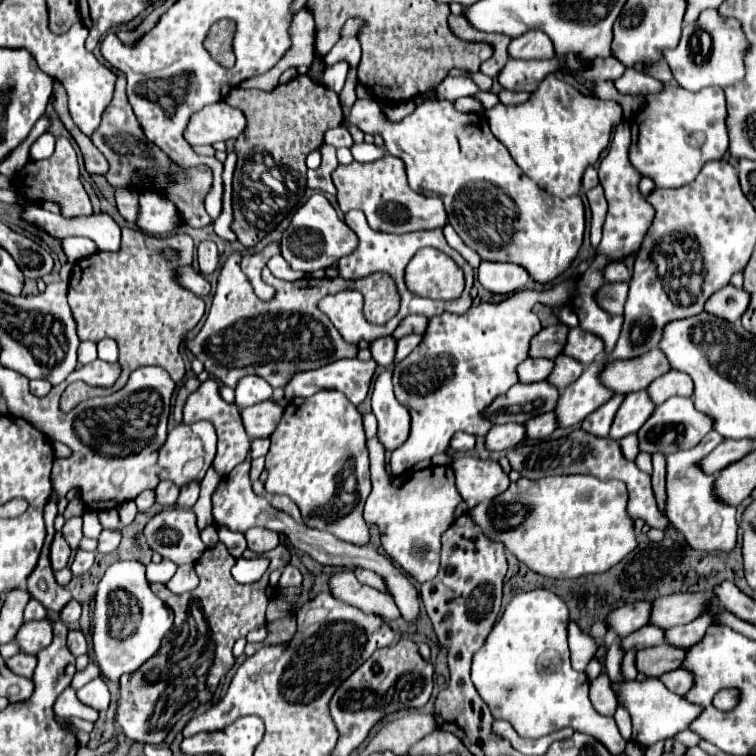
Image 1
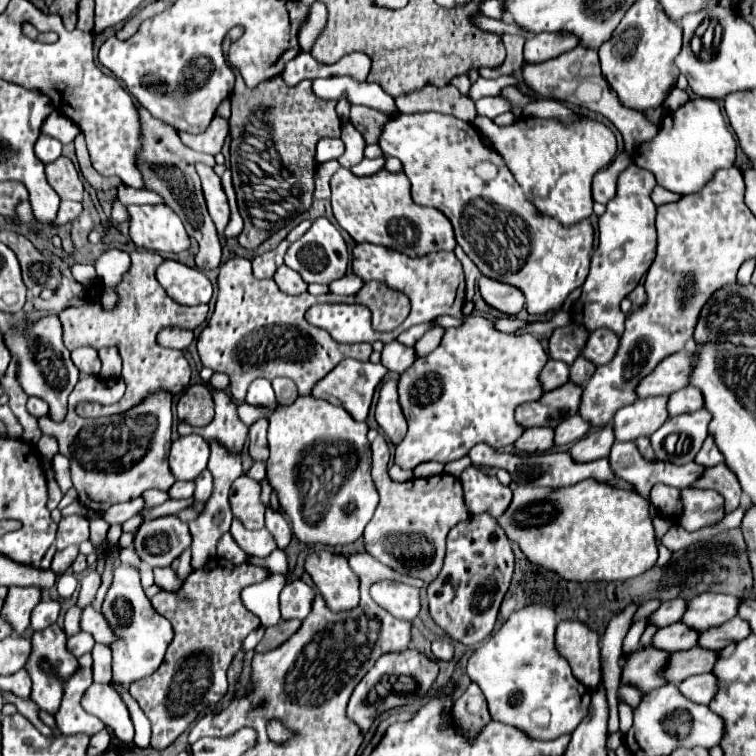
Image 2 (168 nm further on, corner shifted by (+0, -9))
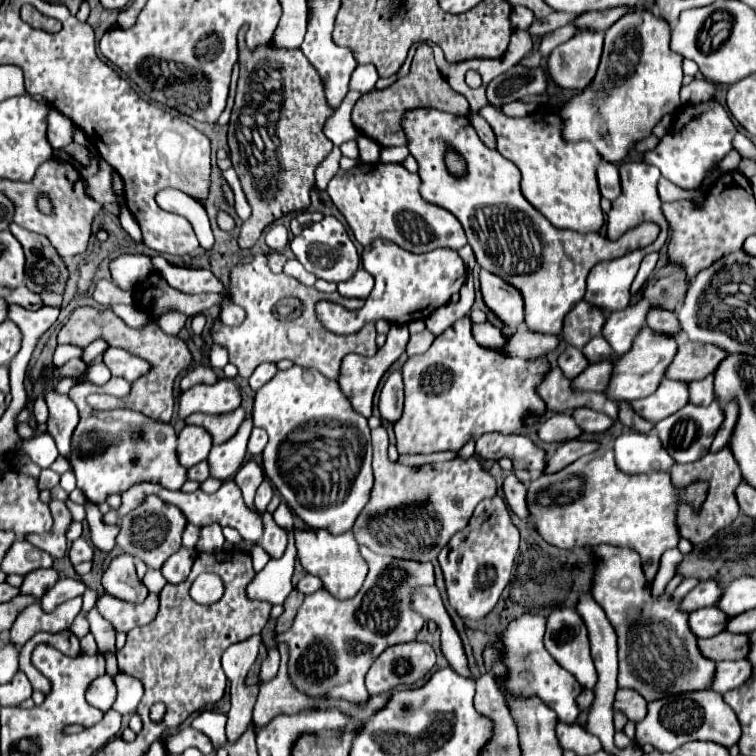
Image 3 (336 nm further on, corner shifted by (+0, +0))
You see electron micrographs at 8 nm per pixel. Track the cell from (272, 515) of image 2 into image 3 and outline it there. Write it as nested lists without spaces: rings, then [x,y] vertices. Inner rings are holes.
[[[263,512],[263,524],[265,524],[265,532],[261,538],[261,546],[273,556],[279,558],[287,546],[287,534],[281,526],[277,526],[277,522],[273,520],[271,512]]]

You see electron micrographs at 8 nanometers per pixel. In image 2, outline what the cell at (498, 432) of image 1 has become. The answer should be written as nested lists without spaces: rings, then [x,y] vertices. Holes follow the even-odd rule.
[[[529,427],[527,433],[523,433],[519,441],[515,441],[515,447],[527,453],[545,453],[555,447],[553,435],[555,435],[553,427]]]

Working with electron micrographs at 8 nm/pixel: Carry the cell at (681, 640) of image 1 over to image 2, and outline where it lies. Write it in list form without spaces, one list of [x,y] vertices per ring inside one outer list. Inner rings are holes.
[[[735,617],[715,629],[707,629],[701,633],[699,637],[699,645],[705,647],[705,649],[723,649],[731,643],[737,643],[737,641],[743,641],[745,637],[751,635],[751,627],[745,619],[741,617]]]

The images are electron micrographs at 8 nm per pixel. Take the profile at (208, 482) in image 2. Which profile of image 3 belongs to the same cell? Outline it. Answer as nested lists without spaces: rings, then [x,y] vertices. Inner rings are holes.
[[[247,418],[243,426],[239,428],[239,432],[229,442],[211,448],[211,454],[207,458],[209,468],[211,468],[211,478],[217,478],[223,482],[239,470],[247,452],[247,440],[249,440],[251,428],[253,428],[251,418]]]

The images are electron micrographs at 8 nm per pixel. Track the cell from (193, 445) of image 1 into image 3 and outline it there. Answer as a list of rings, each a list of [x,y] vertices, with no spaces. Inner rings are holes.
[[[185,426],[177,436],[177,458],[179,464],[191,468],[203,460],[207,460],[211,450],[211,436],[205,428]]]

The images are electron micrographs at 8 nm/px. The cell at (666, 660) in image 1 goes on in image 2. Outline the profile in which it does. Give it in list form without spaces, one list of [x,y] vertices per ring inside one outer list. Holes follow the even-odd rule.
[[[699,645],[695,649],[687,649],[683,653],[671,653],[671,659],[669,659],[667,669],[663,671],[663,677],[671,683],[681,683],[693,675],[711,673],[717,657],[719,657],[719,651],[703,649]]]

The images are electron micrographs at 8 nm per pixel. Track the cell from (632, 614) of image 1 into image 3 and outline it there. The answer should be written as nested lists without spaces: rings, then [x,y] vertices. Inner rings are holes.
[[[713,580],[699,582],[687,596],[681,598],[679,610],[681,612],[693,612],[693,610],[705,608],[705,606],[713,606],[719,600],[721,592],[723,592],[723,586],[713,582]]]

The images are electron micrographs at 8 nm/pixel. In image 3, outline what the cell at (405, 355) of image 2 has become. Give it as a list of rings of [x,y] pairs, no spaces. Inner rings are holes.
[[[423,330],[421,334],[413,334],[407,342],[407,348],[405,348],[405,354],[407,356],[415,356],[415,354],[423,354],[431,342],[435,340],[435,336],[429,332],[429,330]]]

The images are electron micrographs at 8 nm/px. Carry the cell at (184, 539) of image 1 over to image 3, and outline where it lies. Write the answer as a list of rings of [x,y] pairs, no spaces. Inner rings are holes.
[[[149,496],[145,502],[123,516],[121,532],[117,536],[117,546],[131,556],[141,558],[149,568],[161,568],[161,564],[181,548],[181,534],[187,526],[187,518],[181,514],[179,508],[159,500],[159,496]]]

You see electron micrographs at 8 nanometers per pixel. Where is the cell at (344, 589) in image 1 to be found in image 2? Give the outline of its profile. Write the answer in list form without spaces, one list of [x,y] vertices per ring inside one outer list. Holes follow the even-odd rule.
[[[329,551],[311,553],[305,559],[305,571],[331,611],[347,611],[359,605],[359,577],[351,571],[345,555]]]

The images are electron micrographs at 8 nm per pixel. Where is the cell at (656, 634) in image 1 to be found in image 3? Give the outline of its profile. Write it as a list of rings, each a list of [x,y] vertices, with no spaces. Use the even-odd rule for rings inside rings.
[[[715,606],[701,608],[701,610],[695,610],[689,614],[689,628],[691,628],[691,632],[695,632],[697,638],[711,638],[711,636],[723,632],[725,622],[727,622],[727,616],[721,610],[717,610]]]

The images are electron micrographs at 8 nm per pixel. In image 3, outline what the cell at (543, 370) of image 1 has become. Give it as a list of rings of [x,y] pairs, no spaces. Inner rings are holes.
[[[567,346],[567,348],[559,354],[557,364],[559,364],[559,368],[561,368],[561,372],[563,372],[565,378],[575,378],[577,374],[581,374],[581,372],[587,368],[589,362],[587,362],[585,356],[581,354],[581,350],[577,350],[577,348],[573,348],[573,346]]]

